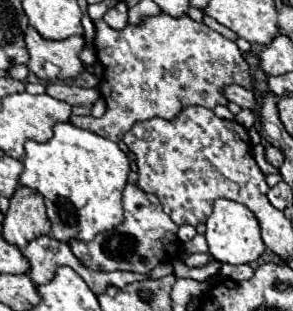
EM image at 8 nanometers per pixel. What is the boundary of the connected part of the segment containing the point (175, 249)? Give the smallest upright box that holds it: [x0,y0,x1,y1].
[70,184,180,274]

